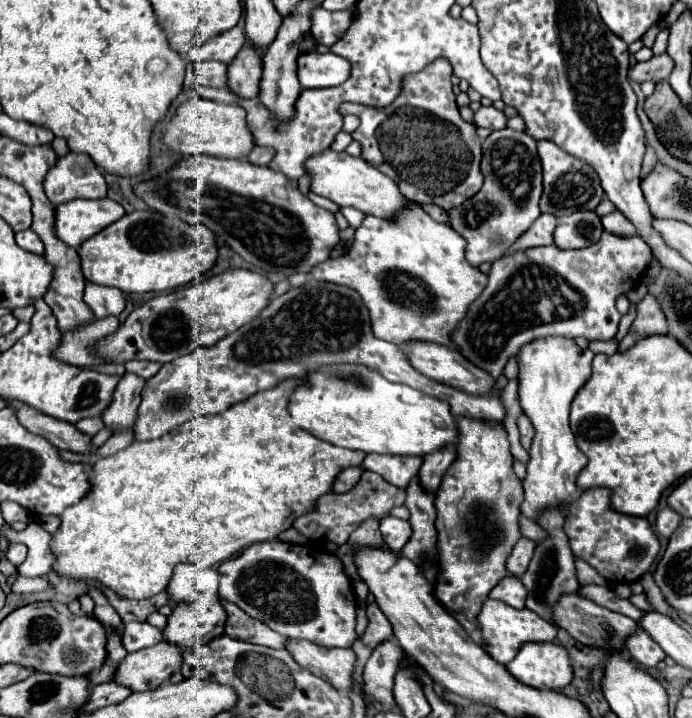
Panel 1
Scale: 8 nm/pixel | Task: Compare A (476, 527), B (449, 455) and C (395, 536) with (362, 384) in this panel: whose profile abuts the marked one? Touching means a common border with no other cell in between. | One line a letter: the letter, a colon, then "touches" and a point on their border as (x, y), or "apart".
A: touches (457, 430)
B: touches (438, 450)
C: apart

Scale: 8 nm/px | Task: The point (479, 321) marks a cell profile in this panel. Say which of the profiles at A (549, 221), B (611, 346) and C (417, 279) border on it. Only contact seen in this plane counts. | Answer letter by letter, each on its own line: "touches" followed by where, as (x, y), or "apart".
A: touches (531, 246)
B: touches (601, 339)
C: touches (467, 312)

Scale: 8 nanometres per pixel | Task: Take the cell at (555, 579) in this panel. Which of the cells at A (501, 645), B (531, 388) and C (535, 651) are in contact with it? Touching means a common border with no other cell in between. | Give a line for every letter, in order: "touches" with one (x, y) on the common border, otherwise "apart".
A: touches (539, 615)
B: touches (547, 511)
C: apart

